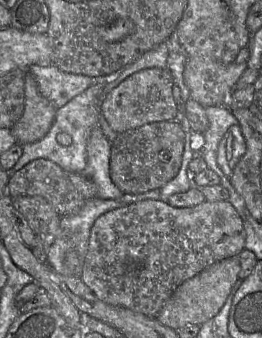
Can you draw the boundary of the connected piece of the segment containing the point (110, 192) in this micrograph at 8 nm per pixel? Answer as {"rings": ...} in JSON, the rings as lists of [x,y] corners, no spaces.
{"rings":[[[100,127],[92,129],[87,142],[87,164],[83,174],[97,186],[97,197],[119,199],[123,193],[113,184],[109,173],[111,142]]]}

